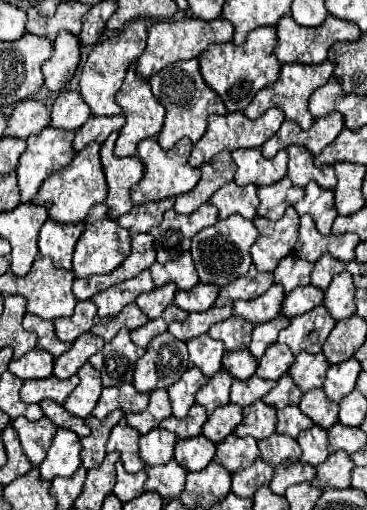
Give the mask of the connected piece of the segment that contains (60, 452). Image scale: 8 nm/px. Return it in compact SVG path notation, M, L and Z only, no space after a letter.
M59 428L51 440L45 460L39 466L41 478L53 480L55 476L71 476L81 464L79 452L81 452L79 436L71 430Z

